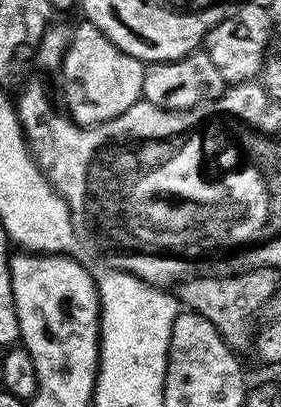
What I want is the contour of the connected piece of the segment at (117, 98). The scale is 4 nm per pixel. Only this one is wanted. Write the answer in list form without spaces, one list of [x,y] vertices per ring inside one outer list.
[[[80,19],[71,30],[68,46],[64,49],[64,62],[58,76],[64,80],[62,105],[69,117],[78,125],[97,125],[129,109],[142,97],[145,62],[126,55],[94,23]]]

